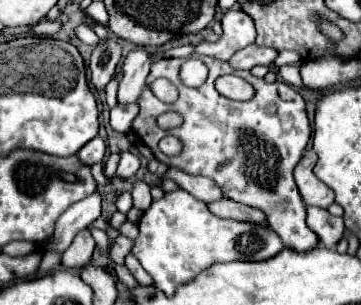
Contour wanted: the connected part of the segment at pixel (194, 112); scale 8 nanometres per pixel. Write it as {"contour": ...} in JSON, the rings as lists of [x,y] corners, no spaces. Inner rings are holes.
{"contour":[[[194,54],[190,58],[204,60],[204,64],[210,68],[208,80],[200,88],[184,86],[180,80],[180,66],[186,62],[186,58],[168,58],[152,64],[146,88],[138,100],[140,114],[132,124],[134,134],[142,140],[148,136],[148,146],[160,162],[176,166],[188,174],[208,176],[222,188],[222,194],[226,198],[260,208],[266,214],[272,230],[282,238],[284,246],[298,252],[314,248],[318,244],[318,236],[314,236],[314,232],[306,224],[306,206],[302,202],[302,196],[292,174],[310,140],[310,122],[300,92],[282,80],[268,84],[266,80],[252,76],[248,70],[232,68],[230,62],[222,62],[200,54]],[[222,74],[236,74],[249,83],[254,81],[254,98],[238,102],[222,96],[214,88],[216,78]],[[162,76],[170,78],[180,90],[178,102],[164,104],[152,94],[150,84]],[[164,112],[178,112],[184,120],[182,126],[172,130],[158,128],[156,118]],[[168,134],[178,136],[182,140],[184,150],[180,156],[170,158],[158,150],[160,138]]]}

